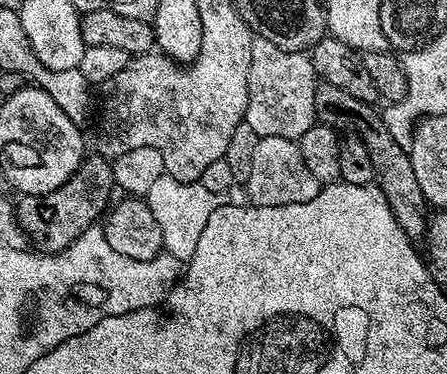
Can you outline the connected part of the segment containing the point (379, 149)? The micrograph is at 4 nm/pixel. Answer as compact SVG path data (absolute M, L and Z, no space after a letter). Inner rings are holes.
M319 81L315 86L313 95L313 107L315 108L316 118L322 124L331 126L336 131L348 129L351 133L356 133L363 140L363 145L367 148L367 153L371 156L371 169L377 176L383 177L388 173L389 176L378 182L379 190L387 197L389 207L397 219L397 223L405 231L405 235L412 239L422 238L427 231L429 220L429 206L421 196L421 187L409 175L413 171L411 154L402 145L398 145L389 135L385 127L382 116L378 112L374 113L372 106L361 99L353 99L353 95L345 95L345 91L333 87L333 83Z

